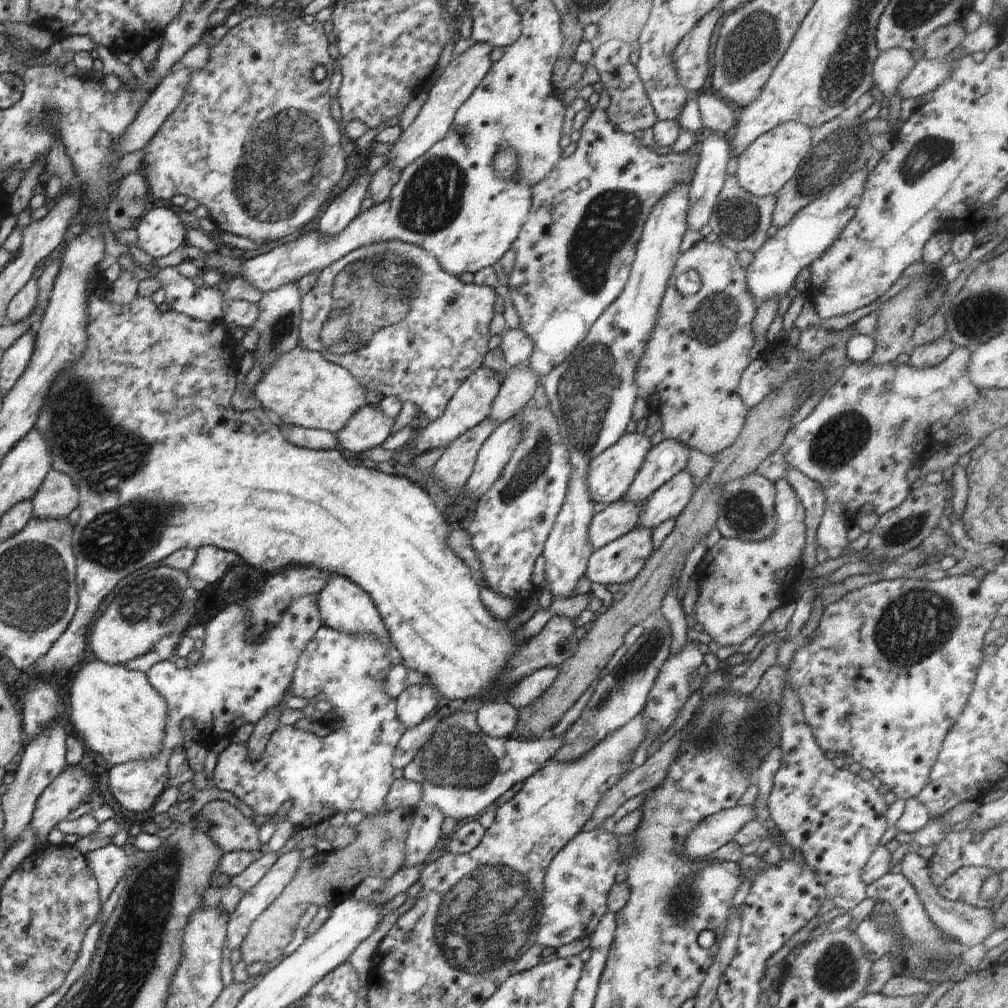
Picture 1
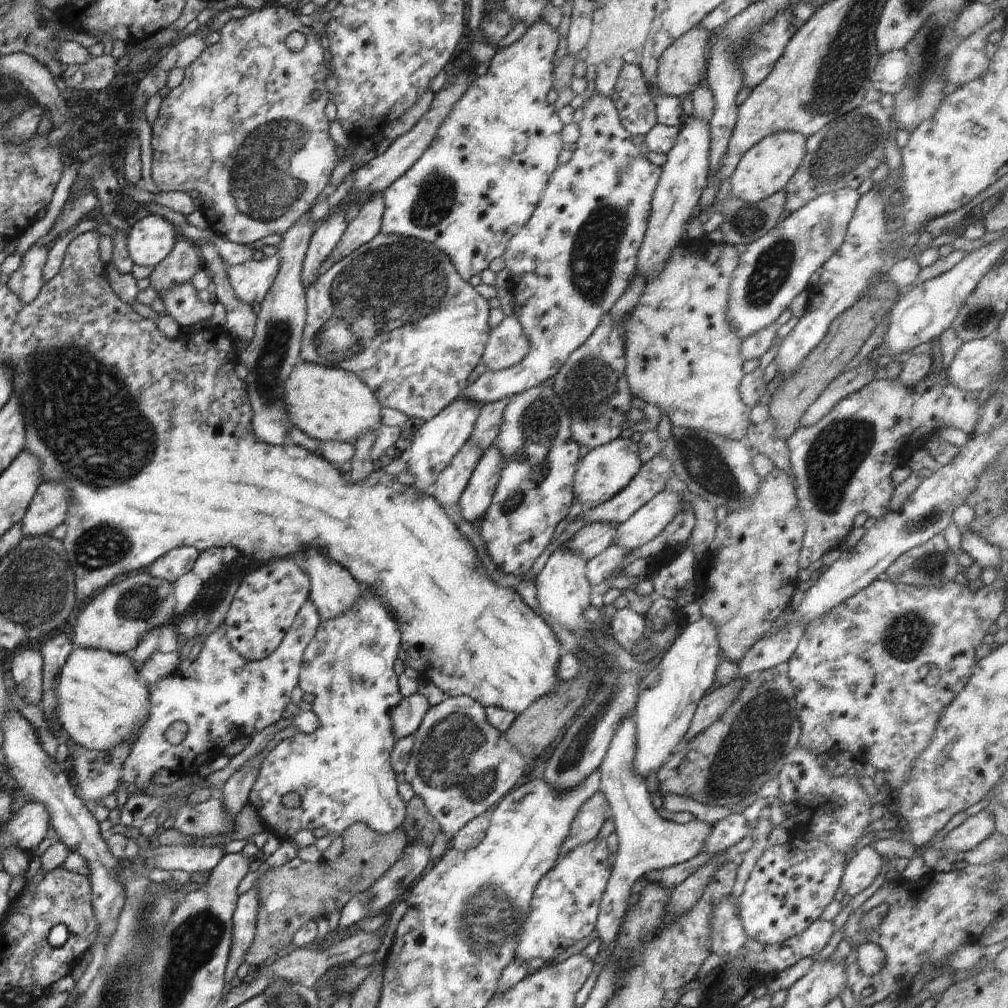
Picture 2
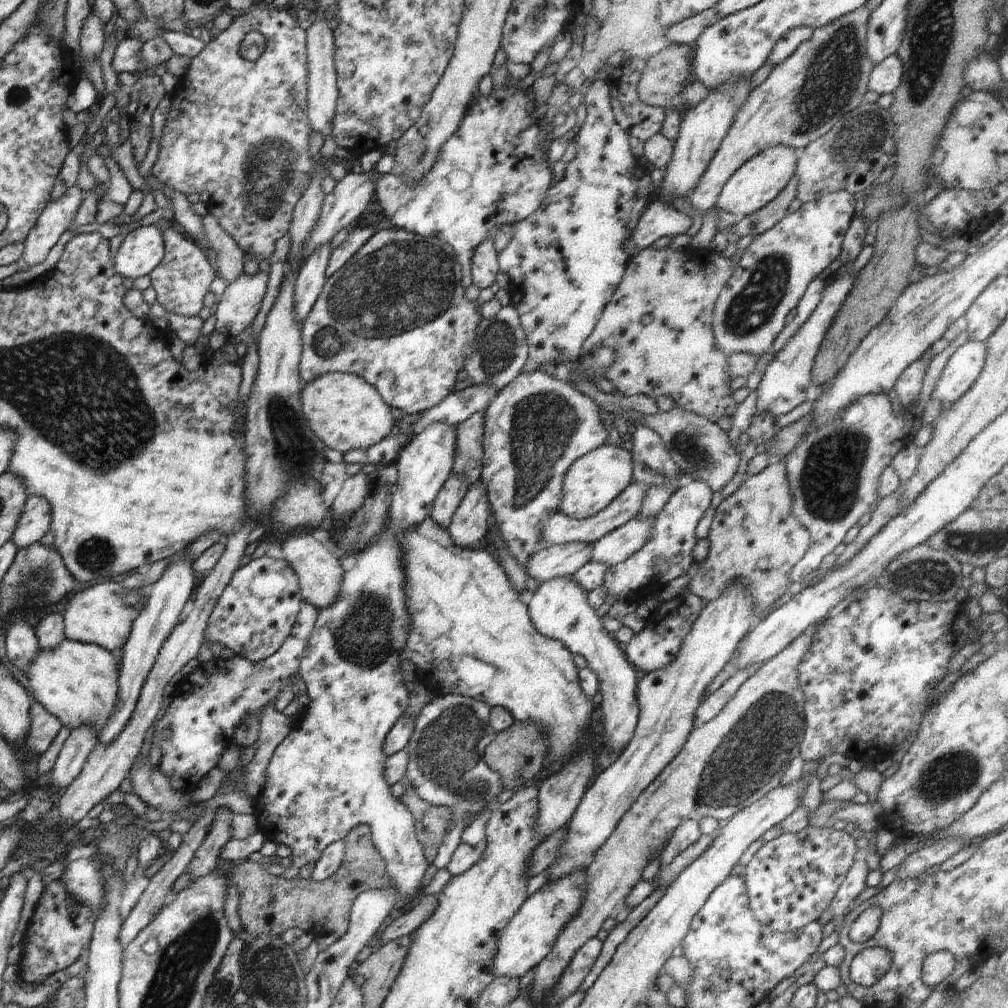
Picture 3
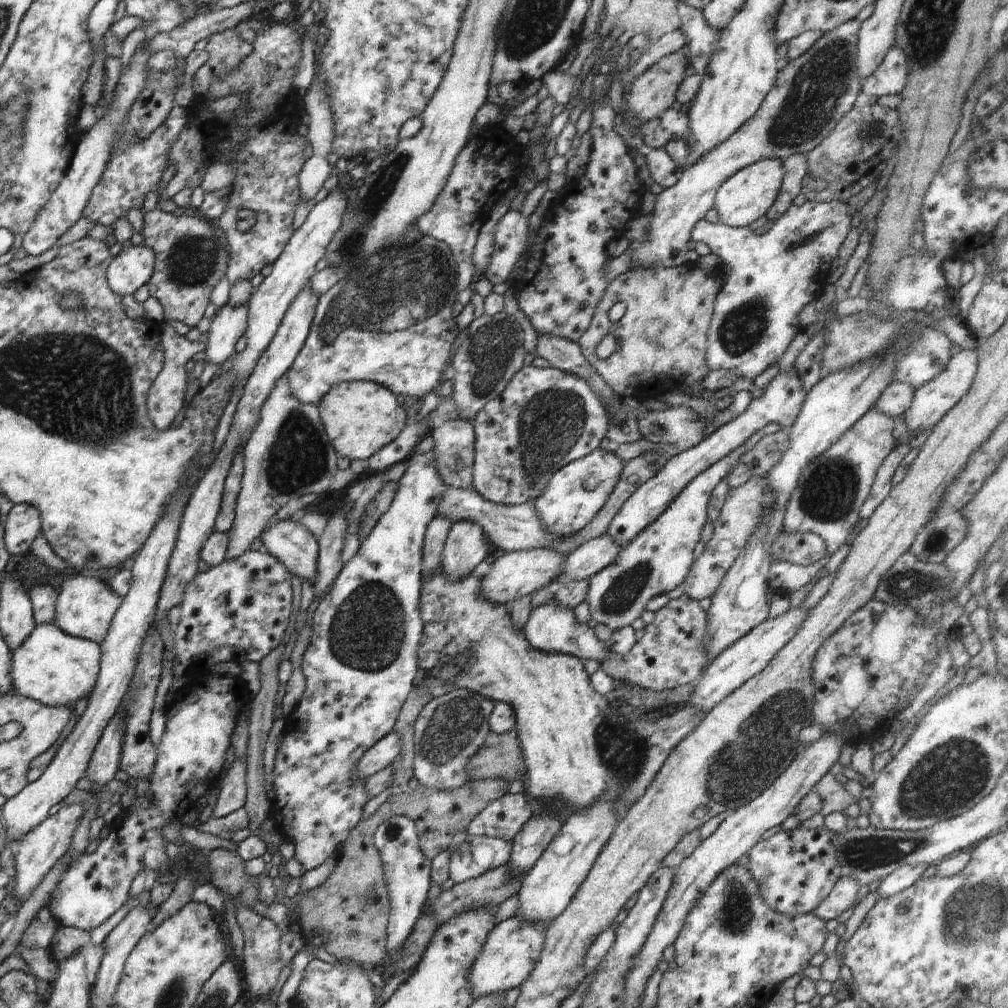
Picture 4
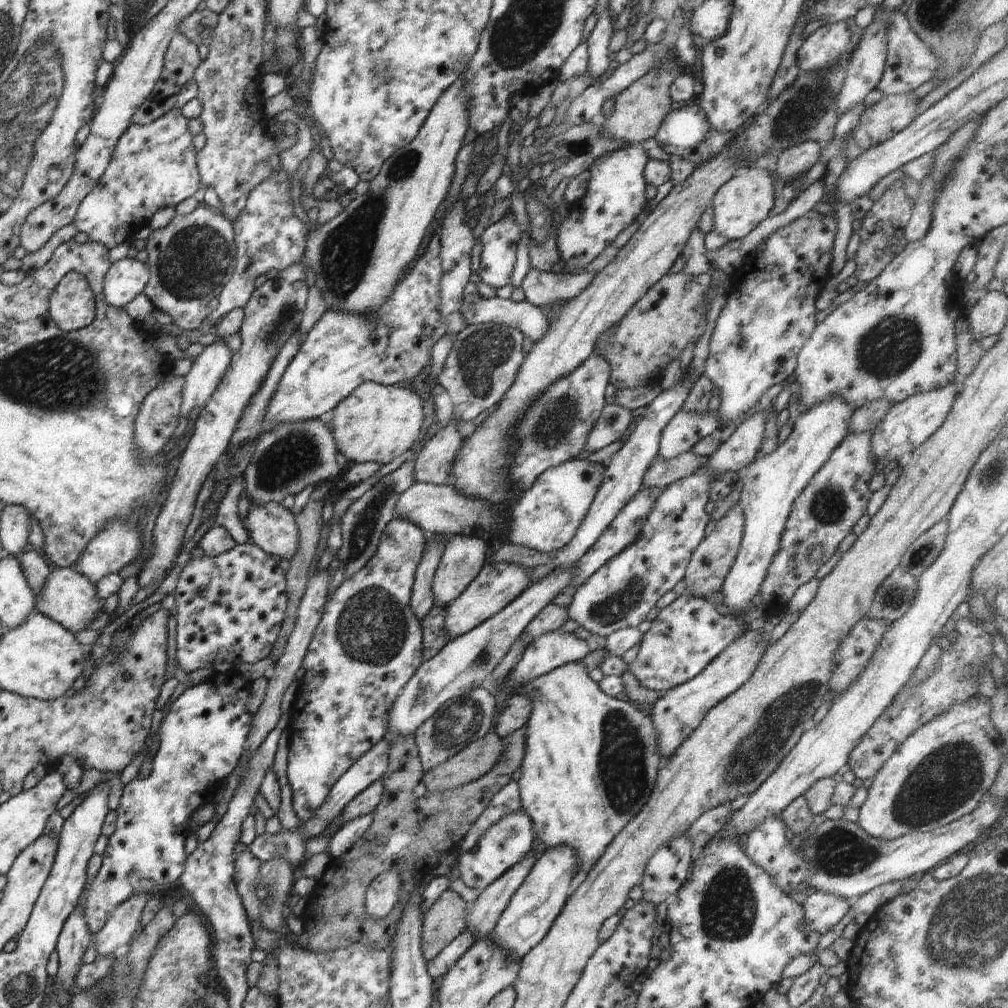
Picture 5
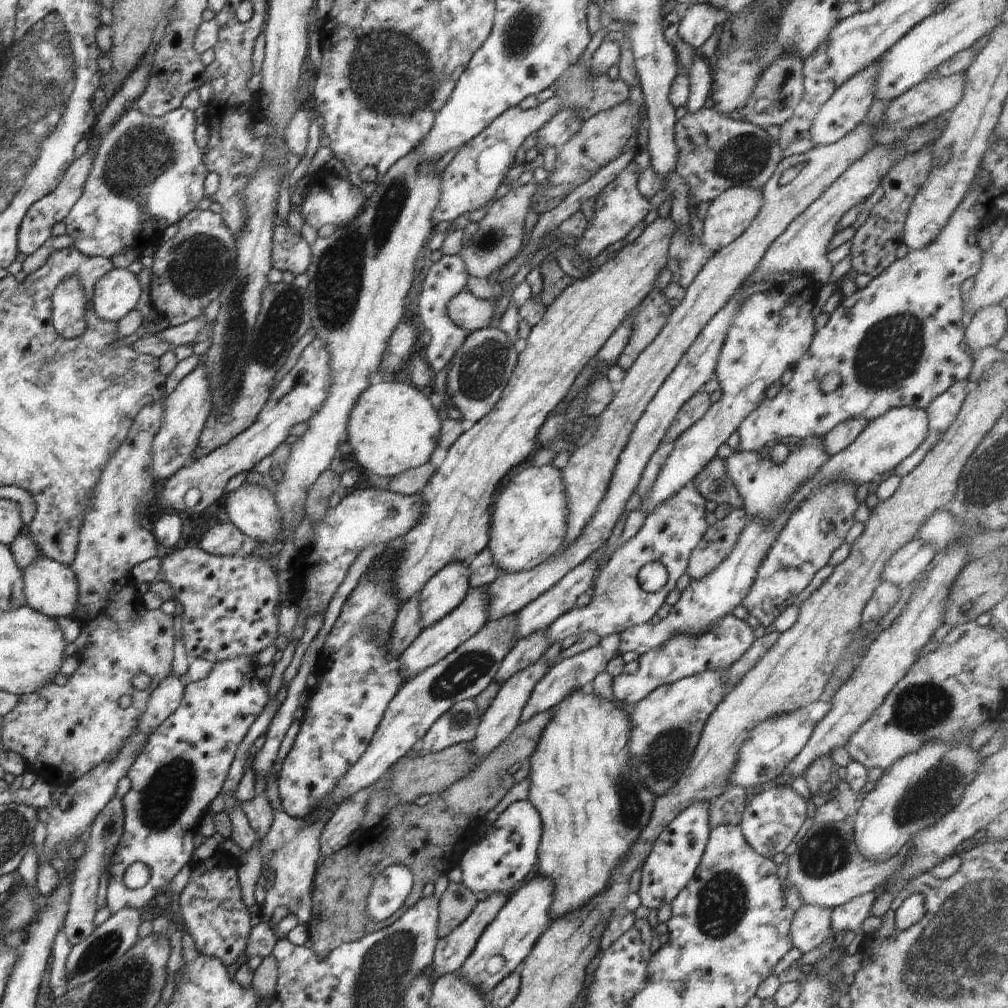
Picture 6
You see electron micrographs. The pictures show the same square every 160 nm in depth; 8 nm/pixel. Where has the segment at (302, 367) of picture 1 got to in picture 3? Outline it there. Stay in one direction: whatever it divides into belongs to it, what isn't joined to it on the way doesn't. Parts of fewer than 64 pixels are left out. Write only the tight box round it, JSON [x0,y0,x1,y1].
[300,373,393,452]

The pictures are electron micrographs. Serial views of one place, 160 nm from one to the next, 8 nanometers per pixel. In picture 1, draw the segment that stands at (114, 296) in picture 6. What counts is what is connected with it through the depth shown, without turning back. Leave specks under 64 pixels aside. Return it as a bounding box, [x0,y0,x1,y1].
[137,208,186,259]

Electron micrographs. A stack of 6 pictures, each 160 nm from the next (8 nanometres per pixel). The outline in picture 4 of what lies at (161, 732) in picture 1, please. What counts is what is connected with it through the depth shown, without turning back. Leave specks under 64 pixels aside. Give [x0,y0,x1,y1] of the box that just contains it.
[10,623,101,710]

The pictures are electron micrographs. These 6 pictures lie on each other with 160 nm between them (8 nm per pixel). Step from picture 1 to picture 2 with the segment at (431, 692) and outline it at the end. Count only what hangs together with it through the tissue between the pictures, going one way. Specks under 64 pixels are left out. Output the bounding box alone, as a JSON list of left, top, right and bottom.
[391,693,431,739]

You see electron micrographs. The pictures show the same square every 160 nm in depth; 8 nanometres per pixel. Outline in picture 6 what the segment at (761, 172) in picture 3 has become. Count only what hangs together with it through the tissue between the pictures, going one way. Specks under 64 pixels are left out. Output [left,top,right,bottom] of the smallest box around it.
[699,185,763,253]

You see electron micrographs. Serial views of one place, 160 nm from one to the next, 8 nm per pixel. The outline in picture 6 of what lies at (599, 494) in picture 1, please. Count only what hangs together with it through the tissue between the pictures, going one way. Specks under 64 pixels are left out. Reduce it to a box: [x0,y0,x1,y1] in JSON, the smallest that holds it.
[489,463,569,573]

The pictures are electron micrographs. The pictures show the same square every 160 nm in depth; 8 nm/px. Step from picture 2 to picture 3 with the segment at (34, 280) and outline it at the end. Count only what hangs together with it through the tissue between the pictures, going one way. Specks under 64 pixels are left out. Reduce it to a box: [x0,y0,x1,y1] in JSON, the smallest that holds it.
[20,184,86,268]

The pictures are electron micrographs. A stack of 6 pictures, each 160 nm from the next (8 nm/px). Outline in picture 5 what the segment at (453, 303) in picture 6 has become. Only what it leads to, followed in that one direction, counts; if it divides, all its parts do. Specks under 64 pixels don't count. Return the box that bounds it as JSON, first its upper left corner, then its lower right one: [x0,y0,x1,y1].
[461,281,551,343]

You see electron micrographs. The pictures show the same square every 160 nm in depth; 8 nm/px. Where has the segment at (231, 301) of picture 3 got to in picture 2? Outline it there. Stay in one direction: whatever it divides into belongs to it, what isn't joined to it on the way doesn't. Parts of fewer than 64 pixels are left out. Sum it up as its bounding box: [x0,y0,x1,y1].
[225,254,281,305]

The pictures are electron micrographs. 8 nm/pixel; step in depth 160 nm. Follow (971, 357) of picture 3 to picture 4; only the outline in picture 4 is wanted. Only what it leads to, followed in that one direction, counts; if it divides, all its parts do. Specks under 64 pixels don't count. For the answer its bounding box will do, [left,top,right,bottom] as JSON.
[903,349,978,433]

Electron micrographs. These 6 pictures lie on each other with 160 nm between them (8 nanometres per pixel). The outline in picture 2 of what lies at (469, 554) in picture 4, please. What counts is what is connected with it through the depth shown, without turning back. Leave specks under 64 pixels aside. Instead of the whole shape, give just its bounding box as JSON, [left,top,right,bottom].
[459,444,504,522]

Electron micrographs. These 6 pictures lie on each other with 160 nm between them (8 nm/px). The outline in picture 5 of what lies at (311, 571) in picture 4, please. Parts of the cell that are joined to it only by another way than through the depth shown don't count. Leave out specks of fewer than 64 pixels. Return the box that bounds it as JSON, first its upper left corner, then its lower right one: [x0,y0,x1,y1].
[244,502,299,561]

